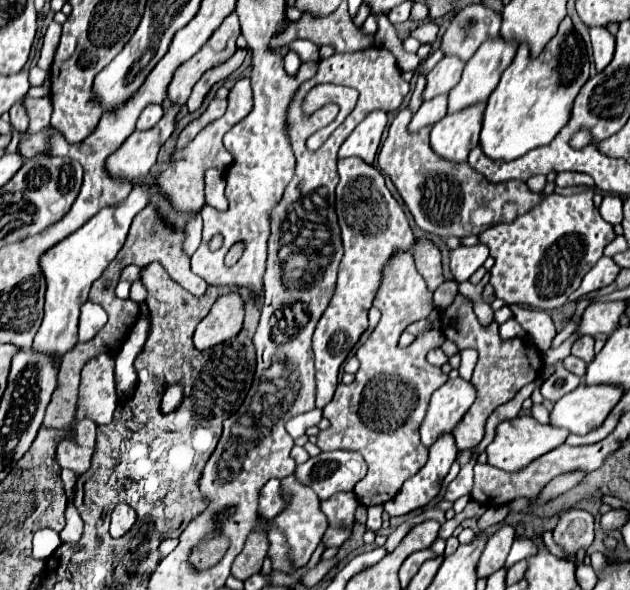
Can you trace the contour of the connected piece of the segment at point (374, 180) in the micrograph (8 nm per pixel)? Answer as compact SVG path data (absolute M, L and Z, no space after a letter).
M362 159L360 169L344 169L344 175L340 175L340 183L336 187L336 215L342 231L344 257L340 261L334 297L318 321L312 339L316 359L316 407L324 407L332 401L340 365L368 327L368 309L372 307L372 299L380 283L382 265L394 249L406 251L414 243L408 219L388 191L384 175Z

